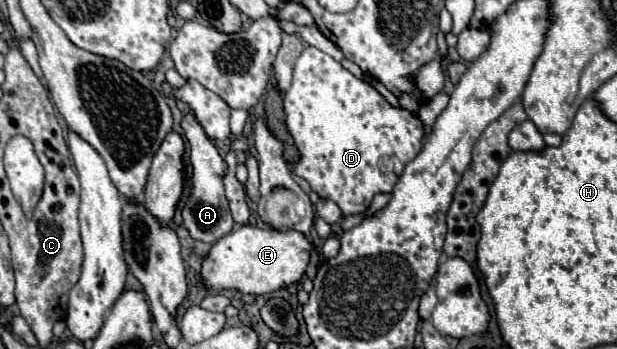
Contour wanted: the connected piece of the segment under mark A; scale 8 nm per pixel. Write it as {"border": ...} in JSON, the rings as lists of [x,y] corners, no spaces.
{"border":[[[192,115],[184,117],[182,127],[186,131],[184,137],[190,143],[190,163],[192,163],[192,195],[190,195],[190,199],[188,199],[188,203],[186,203],[184,211],[182,211],[184,225],[186,225],[188,233],[190,233],[190,237],[212,245],[214,241],[228,235],[234,229],[234,219],[230,215],[228,201],[224,197],[224,185],[222,185],[224,159],[220,157],[218,149],[206,137],[204,129],[200,127],[200,123]]]}

